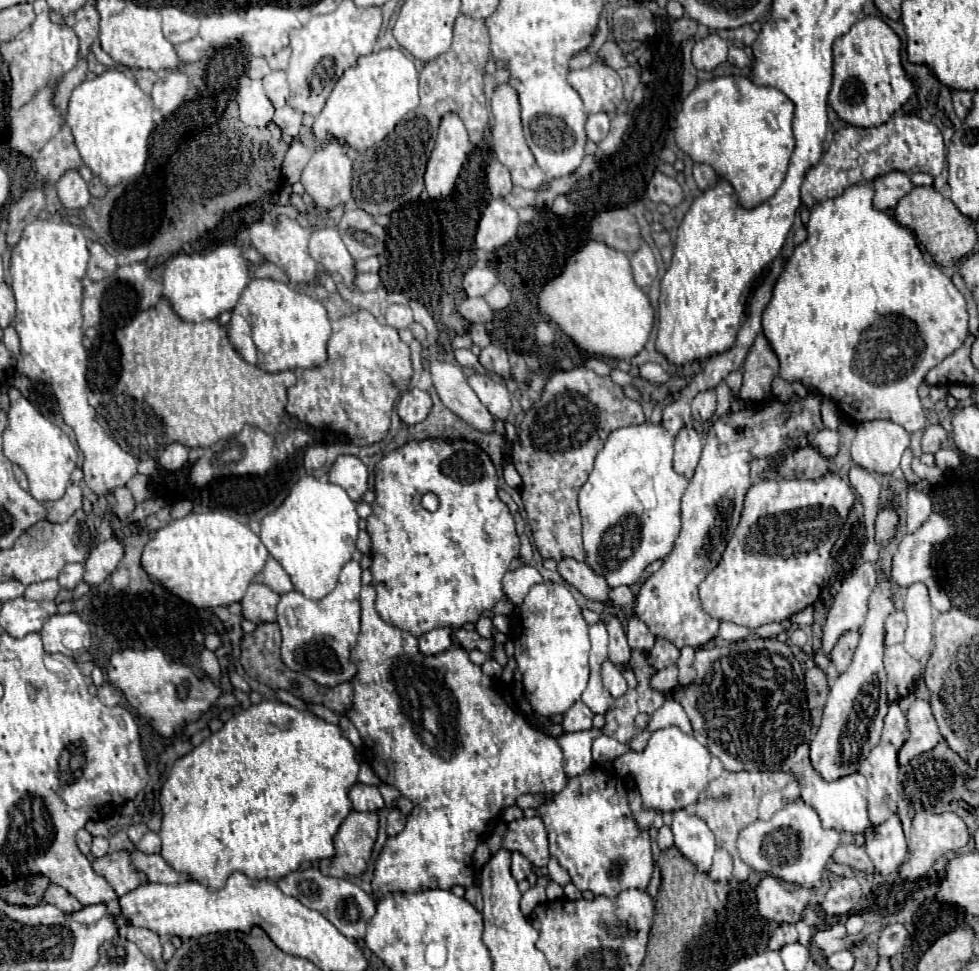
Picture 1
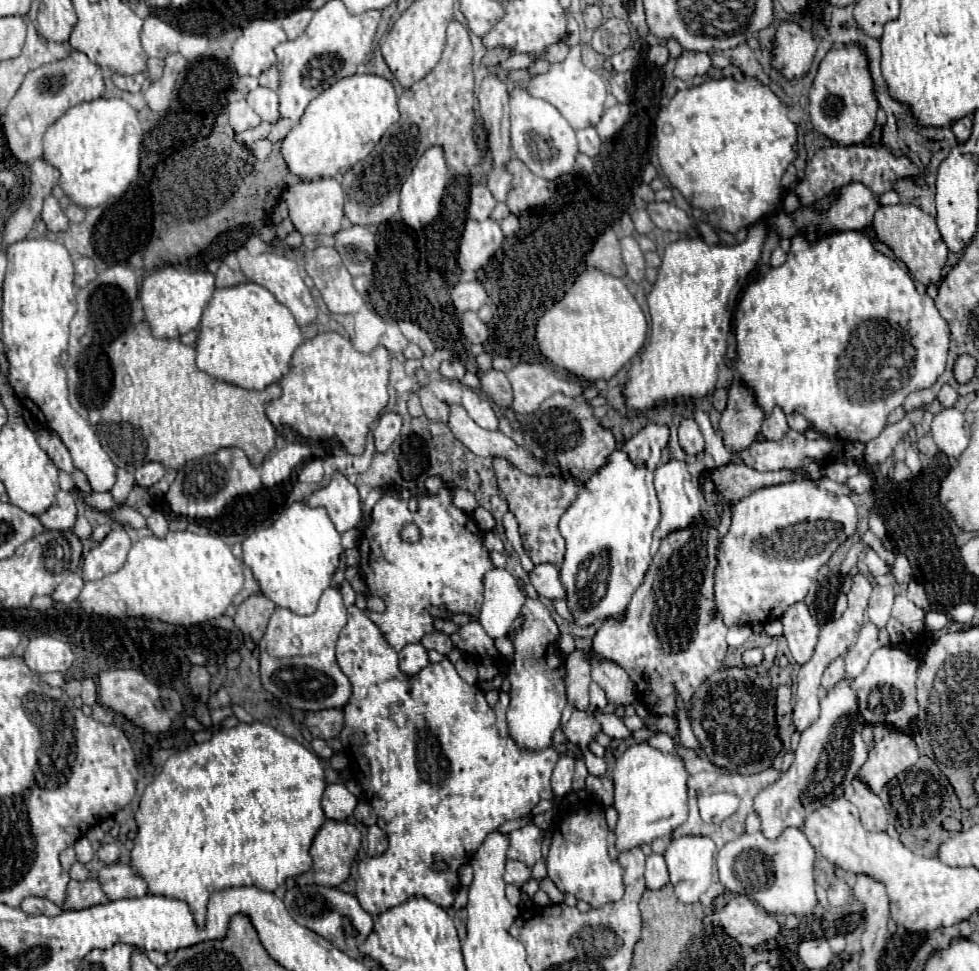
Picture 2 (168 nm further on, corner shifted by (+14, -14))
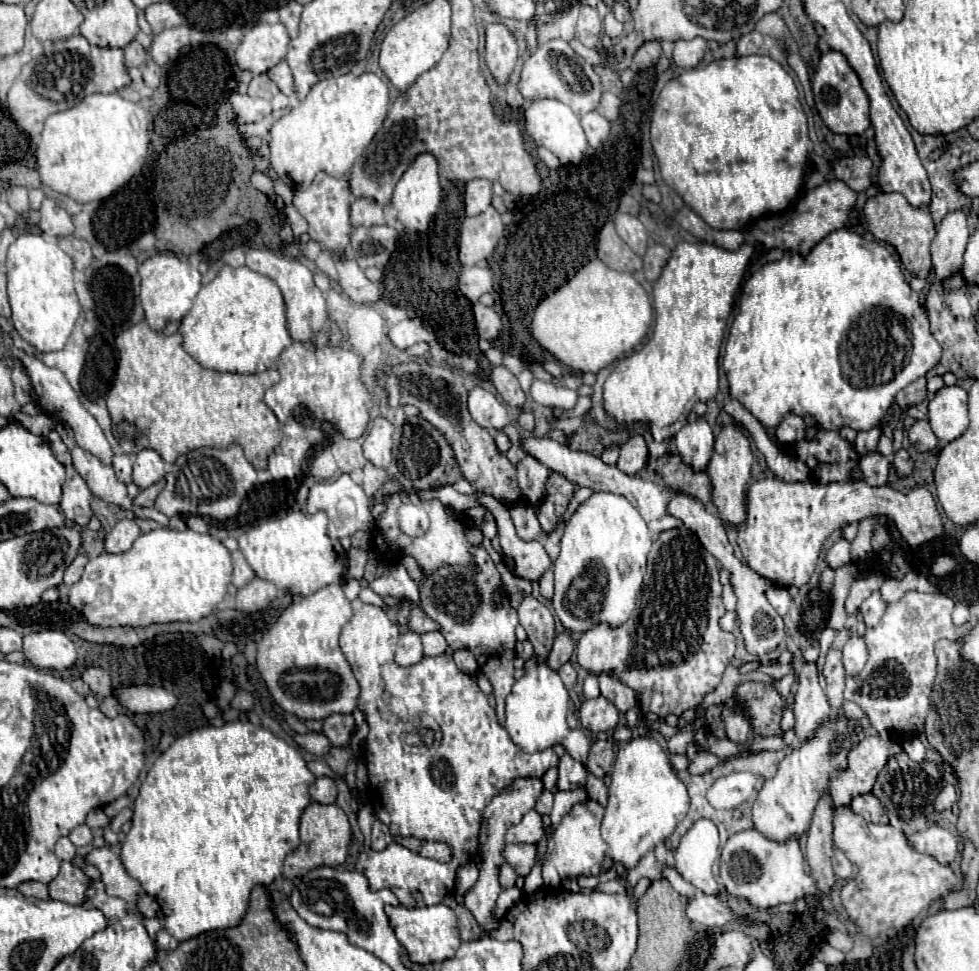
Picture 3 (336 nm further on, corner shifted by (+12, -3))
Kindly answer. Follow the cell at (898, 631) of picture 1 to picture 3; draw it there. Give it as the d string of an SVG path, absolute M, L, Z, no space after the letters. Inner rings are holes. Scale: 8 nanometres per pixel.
M851 636L843 648L843 664L845 664L845 672L855 676L863 670L867 662L867 646L865 640L861 636Z

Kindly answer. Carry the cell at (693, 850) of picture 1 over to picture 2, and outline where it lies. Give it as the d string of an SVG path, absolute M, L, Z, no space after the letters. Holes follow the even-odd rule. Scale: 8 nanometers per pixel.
M703 835L673 839L665 861L671 873L671 885L681 903L697 903L711 885L715 843Z

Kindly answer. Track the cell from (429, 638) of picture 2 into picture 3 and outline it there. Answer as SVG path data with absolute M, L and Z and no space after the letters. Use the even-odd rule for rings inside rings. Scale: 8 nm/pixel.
M415 606L415 608L411 610L409 630L417 632L417 634L425 634L425 632L435 632L435 630L439 630L439 624L435 624L435 620L431 620L419 606Z

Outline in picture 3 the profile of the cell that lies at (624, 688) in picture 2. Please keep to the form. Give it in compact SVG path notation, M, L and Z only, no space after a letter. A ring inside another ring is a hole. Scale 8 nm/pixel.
M609 672L599 674L599 684L601 684L601 694L609 702L613 702L619 712L625 712L625 710L629 710L631 706L637 704L635 690L627 688L627 684L623 684L619 678L611 676Z

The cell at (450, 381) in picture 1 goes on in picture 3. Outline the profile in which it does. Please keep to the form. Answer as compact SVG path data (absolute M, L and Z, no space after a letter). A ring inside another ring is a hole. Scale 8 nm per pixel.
M527 436L527 438L519 438L521 448L525 450L525 454L535 456L535 460L539 460L541 464L547 464L547 468L551 468L551 472L563 474L567 480L571 480L577 486L585 486L591 488L595 492L603 490L603 492L613 492L613 494L621 494L625 496L643 516L643 520L647 522L649 530L653 534L661 534L665 530L671 528L679 528L681 522L669 514L665 514L665 506L669 502L669 498L673 496L671 490L655 486L651 480L639 478L639 476L629 476L625 472L621 472L617 466L607 466L599 456L595 456L593 452L583 452L583 450L573 450L569 448L569 444L561 444L553 438L535 438L535 436Z

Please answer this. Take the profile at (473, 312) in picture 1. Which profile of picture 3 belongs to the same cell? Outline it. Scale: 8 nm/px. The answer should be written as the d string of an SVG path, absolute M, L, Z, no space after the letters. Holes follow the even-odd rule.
M479 302L473 304L473 314L475 314L475 326L477 326L479 338L485 338L485 340L497 338L497 334L501 330L499 314L493 308L487 308Z

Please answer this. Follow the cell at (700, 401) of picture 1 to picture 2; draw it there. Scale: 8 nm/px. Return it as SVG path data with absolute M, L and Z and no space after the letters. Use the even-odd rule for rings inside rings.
M683 419L679 425L679 445L687 455L699 455L705 449L703 435L695 419Z

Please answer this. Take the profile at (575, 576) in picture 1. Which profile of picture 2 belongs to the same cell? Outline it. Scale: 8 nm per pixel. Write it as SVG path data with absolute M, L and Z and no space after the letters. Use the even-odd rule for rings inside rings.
M539 563L529 571L529 581L537 589L541 597L547 599L563 599L565 589L559 581L559 569L551 563Z

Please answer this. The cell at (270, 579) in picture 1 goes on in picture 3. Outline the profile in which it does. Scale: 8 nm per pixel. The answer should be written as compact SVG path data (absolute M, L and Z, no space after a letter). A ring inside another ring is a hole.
M235 550L233 552L233 586L243 588L243 584L247 584L247 580L253 580L253 578L255 578L255 572L251 570L243 554Z

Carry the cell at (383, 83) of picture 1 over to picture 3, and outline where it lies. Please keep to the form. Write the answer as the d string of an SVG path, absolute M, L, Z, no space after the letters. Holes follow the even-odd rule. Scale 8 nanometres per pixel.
M353 72L317 82L305 100L291 108L283 118L279 118L271 128L271 166L281 176L287 174L299 188L311 184L317 172L327 172L335 178L349 174L353 162L363 154L373 136L383 126L383 120L389 110L389 88L373 72L363 72L355 76Z

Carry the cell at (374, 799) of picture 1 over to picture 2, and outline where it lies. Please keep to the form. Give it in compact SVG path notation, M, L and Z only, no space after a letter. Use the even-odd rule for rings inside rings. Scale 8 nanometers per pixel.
M341 783L327 785L321 799L321 807L327 819L345 821L347 817L351 817L353 809L357 807L357 797Z

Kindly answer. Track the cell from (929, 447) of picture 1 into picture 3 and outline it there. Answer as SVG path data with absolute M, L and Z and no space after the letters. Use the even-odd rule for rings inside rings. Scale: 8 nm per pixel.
M917 420L917 422L909 428L909 442L911 442L911 446L913 446L915 450L919 450L919 452L933 450L933 448L939 444L939 440L937 440L937 436L933 434L933 430L931 430L931 426L929 426L927 420Z

